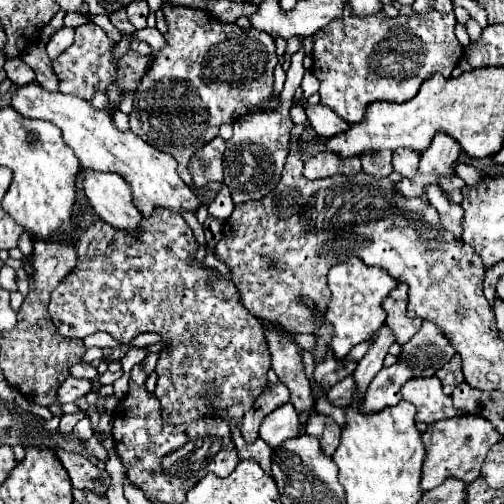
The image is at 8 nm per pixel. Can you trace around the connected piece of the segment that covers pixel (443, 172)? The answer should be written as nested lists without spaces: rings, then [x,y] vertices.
[[[436,134],[432,146],[424,150],[420,158],[420,170],[412,180],[400,180],[396,190],[404,198],[422,198],[428,200],[424,188],[428,184],[438,184],[440,178],[454,174],[454,164],[460,156],[460,144],[446,134]]]

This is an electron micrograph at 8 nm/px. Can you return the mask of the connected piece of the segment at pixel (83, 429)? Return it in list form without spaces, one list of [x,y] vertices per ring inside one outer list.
[[[86,414],[86,416],[84,416],[84,418],[74,426],[74,436],[80,438],[80,440],[88,440],[92,434],[94,434],[94,428],[92,428],[90,416]]]

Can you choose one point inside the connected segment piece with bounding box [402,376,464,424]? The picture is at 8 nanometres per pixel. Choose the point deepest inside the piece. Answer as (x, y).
(426, 394)

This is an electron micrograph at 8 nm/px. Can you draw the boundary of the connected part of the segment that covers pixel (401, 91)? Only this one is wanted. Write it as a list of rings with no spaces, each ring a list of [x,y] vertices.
[[[436,8],[424,14],[396,18],[384,12],[354,16],[346,10],[340,20],[333,20],[314,34],[312,74],[320,82],[320,102],[342,120],[354,124],[364,116],[364,106],[368,106],[368,102],[404,102],[416,96],[422,80],[434,72],[450,78],[450,72],[464,56],[454,28],[454,14],[442,14]]]

